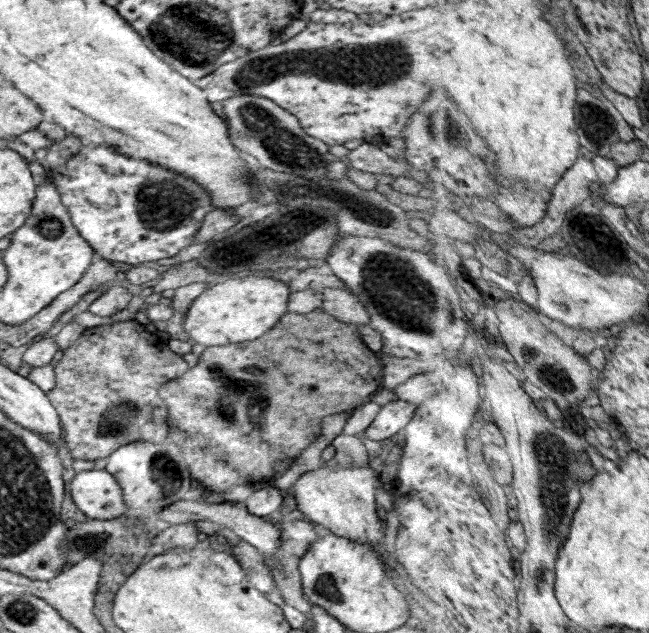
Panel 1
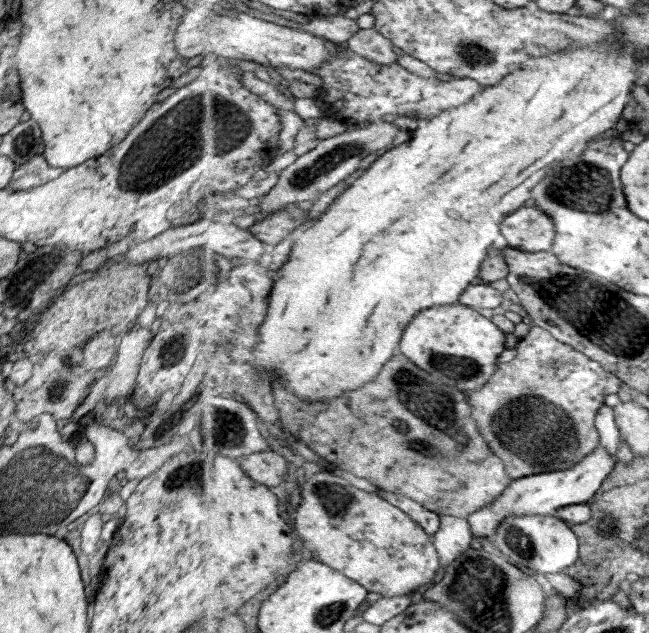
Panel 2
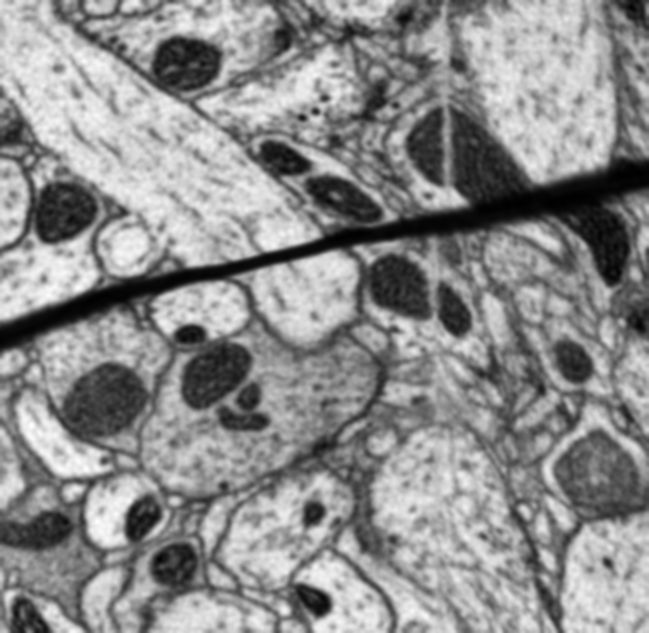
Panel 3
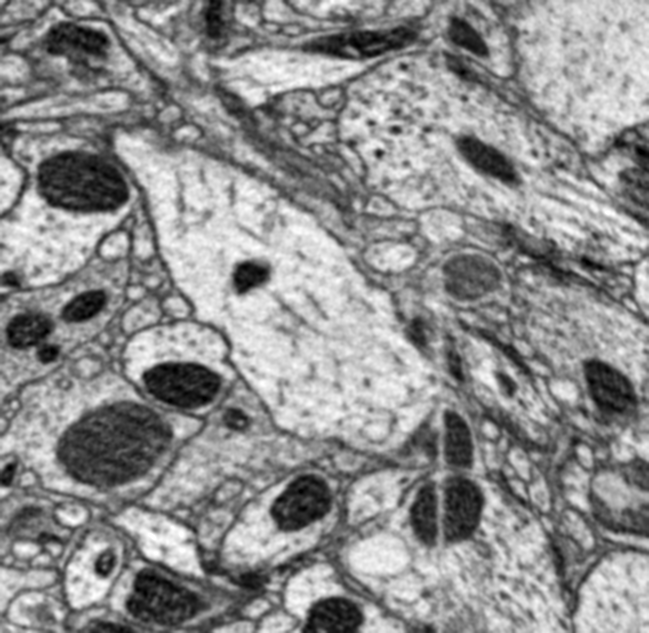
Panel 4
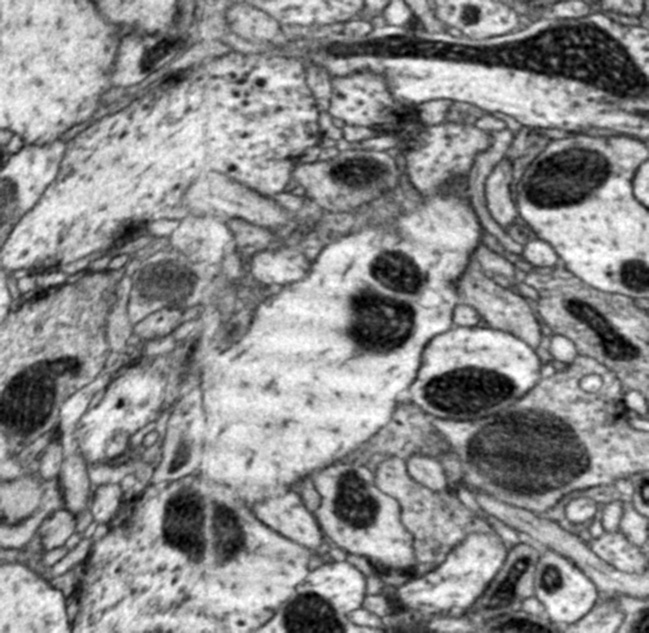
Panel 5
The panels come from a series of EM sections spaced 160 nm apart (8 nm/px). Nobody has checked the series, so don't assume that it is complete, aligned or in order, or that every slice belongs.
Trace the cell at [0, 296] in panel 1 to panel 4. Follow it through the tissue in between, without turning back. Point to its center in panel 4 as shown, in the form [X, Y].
[43, 242]

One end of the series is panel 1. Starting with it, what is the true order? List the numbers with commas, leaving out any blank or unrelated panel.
1, 3, 2, 4, 5

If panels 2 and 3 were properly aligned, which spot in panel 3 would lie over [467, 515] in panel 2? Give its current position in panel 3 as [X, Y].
[178, 504]

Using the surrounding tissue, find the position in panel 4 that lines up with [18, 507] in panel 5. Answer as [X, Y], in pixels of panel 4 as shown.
[630, 507]

